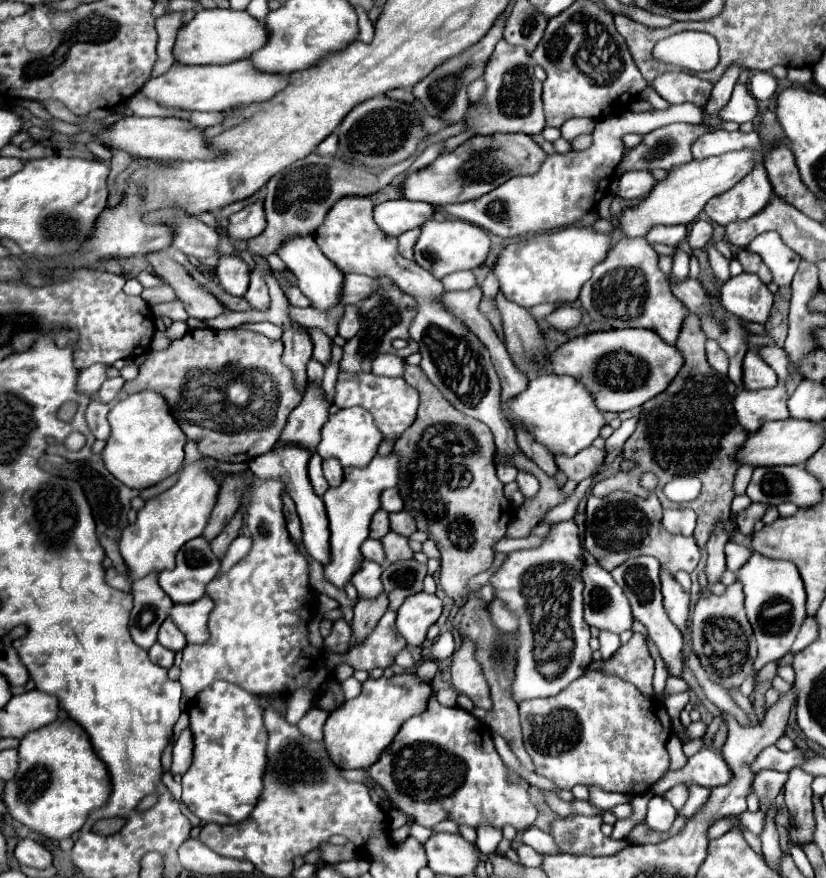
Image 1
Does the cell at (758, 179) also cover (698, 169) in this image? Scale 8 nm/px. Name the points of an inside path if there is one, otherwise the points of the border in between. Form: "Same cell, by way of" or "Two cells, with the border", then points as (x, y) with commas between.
Two cells, with the border (704, 209), (712, 198), (727, 192), (740, 180), (743, 180), (759, 161)

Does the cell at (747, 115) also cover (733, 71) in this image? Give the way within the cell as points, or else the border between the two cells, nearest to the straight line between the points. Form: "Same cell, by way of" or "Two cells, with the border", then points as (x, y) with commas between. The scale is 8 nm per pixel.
Two cells, with the border (719, 118), (718, 114), (725, 105), (728, 105), (733, 89), (737, 81), (739, 81)

